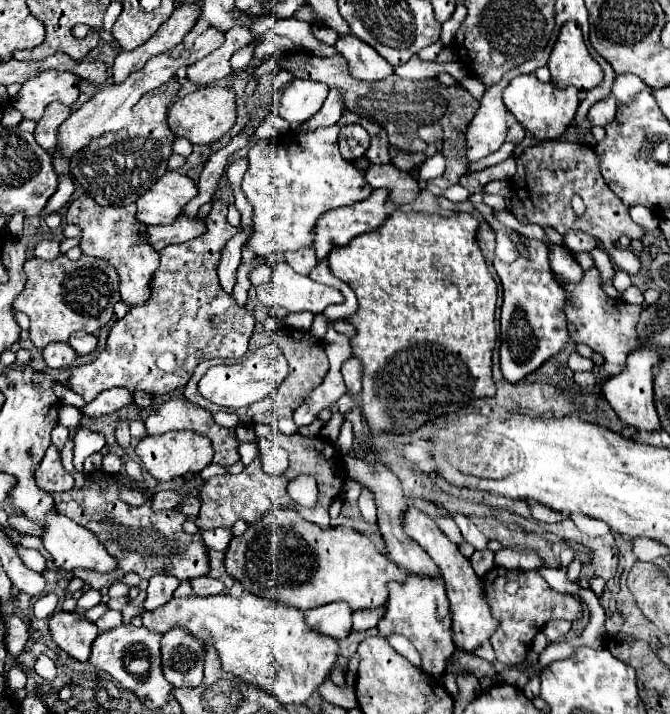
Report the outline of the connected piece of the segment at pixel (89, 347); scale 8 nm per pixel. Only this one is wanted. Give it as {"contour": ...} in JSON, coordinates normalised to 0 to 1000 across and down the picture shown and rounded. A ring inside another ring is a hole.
{"contour":[[[113,465],[113,468],[107,468],[107,473],[101,476],[101,482],[104,482],[119,499],[131,499],[131,496],[143,493],[143,487],[146,487],[146,473],[143,473],[140,468]]]}

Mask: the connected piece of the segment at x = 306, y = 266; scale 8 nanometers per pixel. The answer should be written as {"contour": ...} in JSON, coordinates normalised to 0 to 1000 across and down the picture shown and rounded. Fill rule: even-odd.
{"contour":[[[466,345],[448,347],[448,350],[442,350],[442,353],[427,353],[424,361],[427,361],[427,367],[430,367],[439,378],[445,378],[448,384],[463,384],[463,378],[475,370]]]}

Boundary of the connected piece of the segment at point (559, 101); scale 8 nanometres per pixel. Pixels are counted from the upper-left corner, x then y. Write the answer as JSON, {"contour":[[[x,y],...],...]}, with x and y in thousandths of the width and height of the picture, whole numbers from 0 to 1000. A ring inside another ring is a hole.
{"contour":[[[797,104],[770,106],[752,126],[752,146],[761,160],[779,174],[782,182],[794,185],[803,196],[827,196],[842,188],[842,182],[854,174],[857,160],[863,154],[863,123],[830,123],[821,115],[806,115]]]}

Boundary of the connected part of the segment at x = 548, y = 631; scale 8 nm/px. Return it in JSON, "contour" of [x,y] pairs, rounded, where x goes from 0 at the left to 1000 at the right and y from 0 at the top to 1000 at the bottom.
{"contour":[[[824,868],[824,871],[818,871],[809,880],[809,885],[815,888],[815,894],[821,899],[833,899],[833,896],[839,896],[845,891],[845,885],[851,882],[851,877],[854,877],[854,871],[848,871],[848,868]]]}

